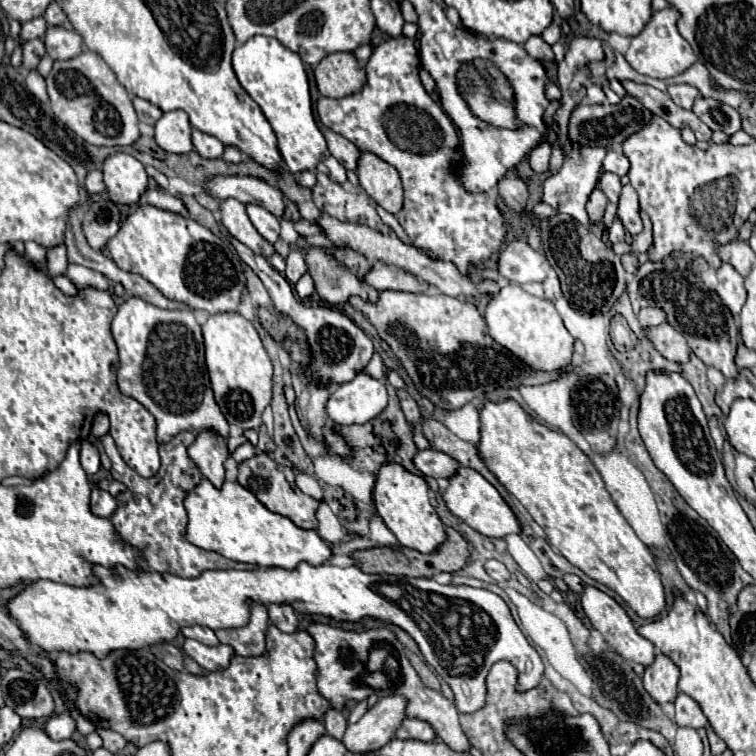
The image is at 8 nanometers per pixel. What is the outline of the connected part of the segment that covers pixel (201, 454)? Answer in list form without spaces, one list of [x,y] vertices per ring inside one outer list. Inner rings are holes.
[[[202,430],[190,444],[188,454],[200,468],[202,476],[208,478],[216,488],[220,488],[224,482],[224,462],[230,456],[226,438],[216,434],[214,430]]]

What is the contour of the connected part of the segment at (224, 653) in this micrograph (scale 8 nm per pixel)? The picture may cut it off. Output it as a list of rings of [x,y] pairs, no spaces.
[[[186,640],[182,648],[190,658],[194,658],[208,672],[224,670],[230,664],[230,658],[234,656],[234,648],[228,644],[206,646],[206,644],[200,644],[198,640]]]

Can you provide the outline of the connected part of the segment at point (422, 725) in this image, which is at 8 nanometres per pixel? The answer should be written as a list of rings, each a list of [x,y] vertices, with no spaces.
[[[406,718],[402,722],[402,726],[396,732],[396,738],[402,740],[420,740],[420,742],[434,742],[436,740],[436,732],[434,728],[418,718]]]

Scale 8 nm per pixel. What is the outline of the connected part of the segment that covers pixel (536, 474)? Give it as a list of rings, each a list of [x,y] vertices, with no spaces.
[[[512,398],[486,402],[480,412],[478,454],[570,564],[614,590],[640,618],[662,612],[664,588],[648,546],[618,512],[592,460],[566,434],[540,424]]]

